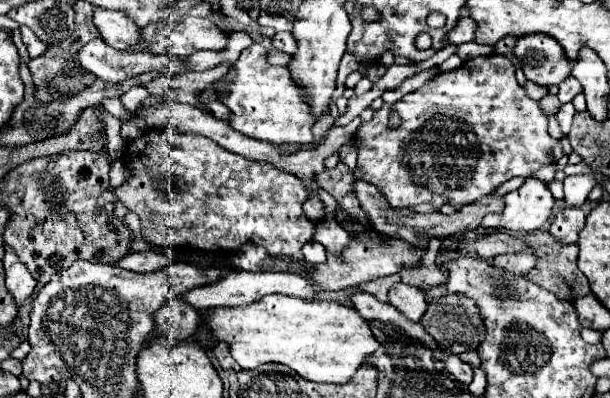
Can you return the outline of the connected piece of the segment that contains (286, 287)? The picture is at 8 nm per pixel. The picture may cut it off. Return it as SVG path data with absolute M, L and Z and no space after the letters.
M239 270L239 272L231 272L229 276L225 276L223 280L215 282L215 284L193 288L193 290L185 292L183 296L187 298L187 302L191 302L191 306L201 310L201 308L217 308L217 306L247 306L247 304L255 304L263 296L275 294L275 292L287 294L287 296L297 296L303 300L315 300L315 296L319 294L319 288L309 278L303 278L293 272L243 272L243 270Z

